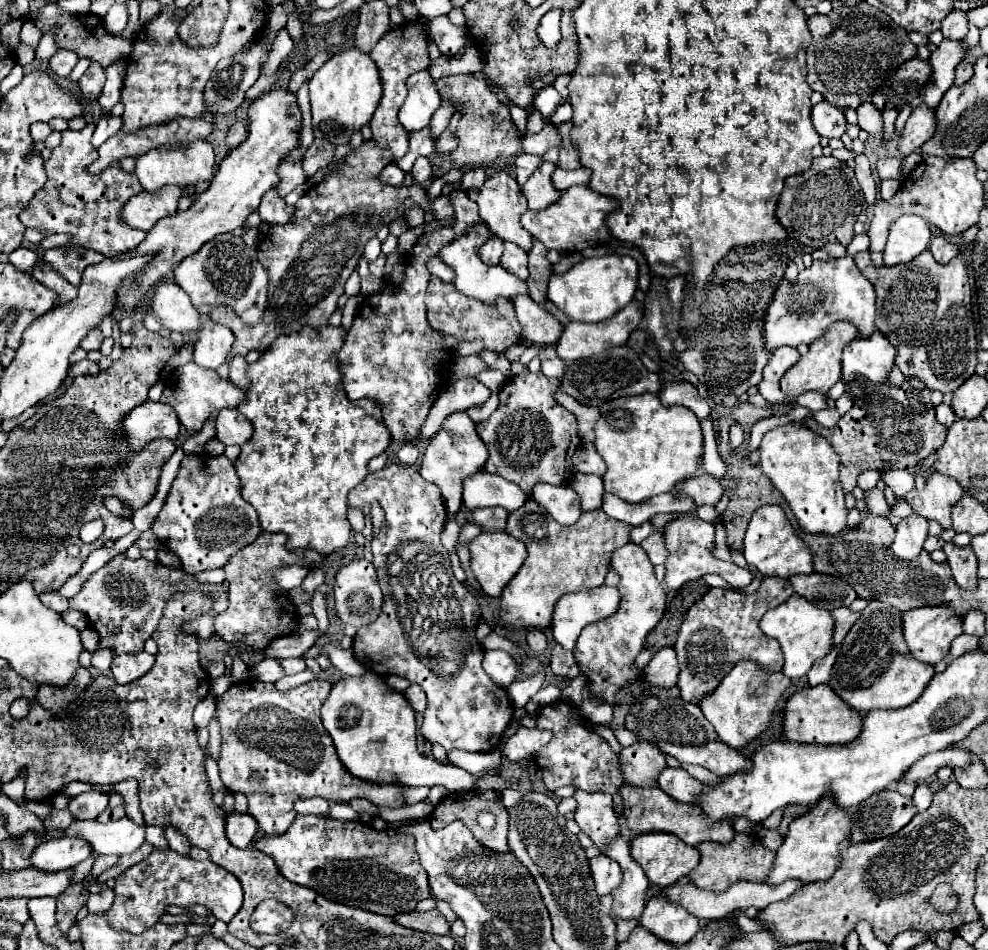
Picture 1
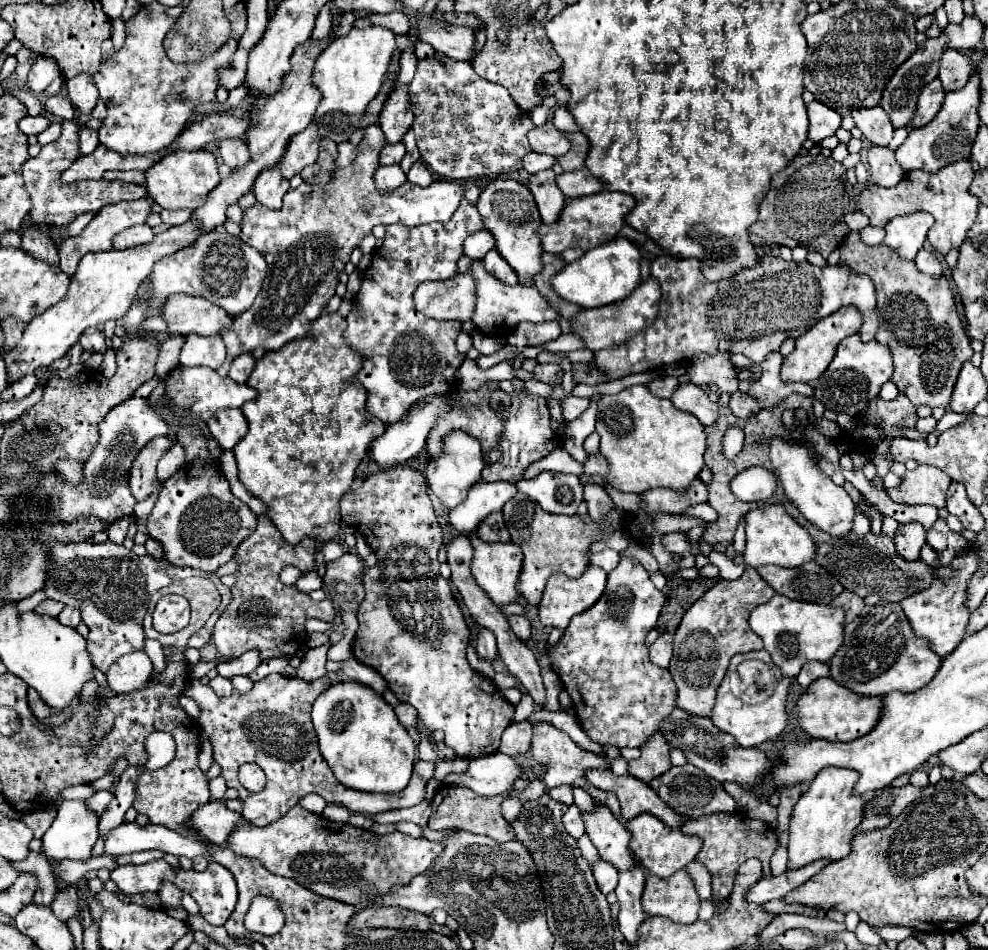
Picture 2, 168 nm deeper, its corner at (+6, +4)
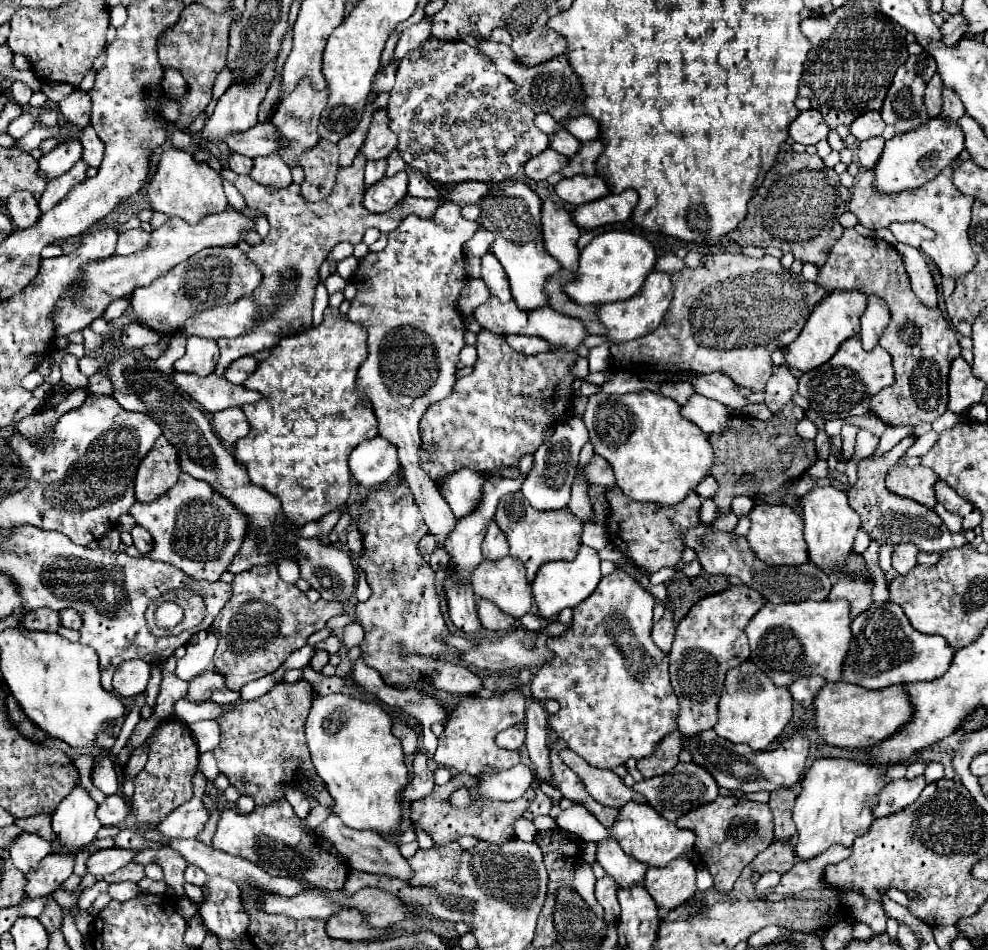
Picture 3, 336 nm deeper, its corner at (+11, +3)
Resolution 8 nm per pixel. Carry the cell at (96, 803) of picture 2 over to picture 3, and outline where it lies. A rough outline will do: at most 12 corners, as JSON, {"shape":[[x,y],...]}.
{"shape":[[109,795],[99,805],[103,827],[117,827],[131,807],[123,797]]}

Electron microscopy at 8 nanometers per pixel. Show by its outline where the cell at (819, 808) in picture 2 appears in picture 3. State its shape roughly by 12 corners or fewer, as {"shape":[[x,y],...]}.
{"shape":[[815,759],[793,807],[797,857],[851,847],[883,765]]}

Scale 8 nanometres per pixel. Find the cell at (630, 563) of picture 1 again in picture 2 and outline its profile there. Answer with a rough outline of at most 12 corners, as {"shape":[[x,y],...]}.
{"shape":[[632,556],[550,664],[598,744],[638,748],[676,706],[648,660],[666,596]]}

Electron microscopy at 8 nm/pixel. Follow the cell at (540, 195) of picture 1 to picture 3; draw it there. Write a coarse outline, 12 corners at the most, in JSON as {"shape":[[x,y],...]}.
{"shape":[[543,201],[547,252],[577,273],[579,227],[561,203]]}

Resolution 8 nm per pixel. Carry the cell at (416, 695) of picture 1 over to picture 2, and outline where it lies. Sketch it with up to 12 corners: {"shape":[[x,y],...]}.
{"shape":[[400,702],[394,710],[404,728],[418,726],[414,706]]}

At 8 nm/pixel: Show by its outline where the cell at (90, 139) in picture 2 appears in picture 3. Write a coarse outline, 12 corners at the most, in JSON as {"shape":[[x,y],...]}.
{"shape":[[77,139],[59,143],[39,159],[47,181],[63,175],[81,159]]}

